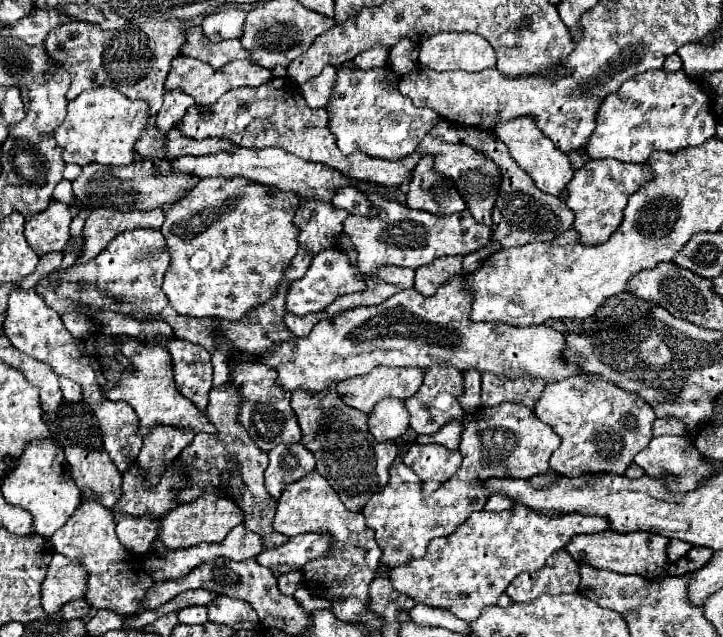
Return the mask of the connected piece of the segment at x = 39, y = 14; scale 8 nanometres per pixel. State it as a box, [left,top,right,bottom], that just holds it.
[11,10,69,44]

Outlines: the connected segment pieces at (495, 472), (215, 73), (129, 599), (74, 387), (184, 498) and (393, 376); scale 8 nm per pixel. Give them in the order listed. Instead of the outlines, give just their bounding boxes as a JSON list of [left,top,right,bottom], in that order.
[[363,402,559,568],[165,54,273,106],[51,502,153,618],[59,378,81,402],[175,380,289,548],[337,366,423,414]]

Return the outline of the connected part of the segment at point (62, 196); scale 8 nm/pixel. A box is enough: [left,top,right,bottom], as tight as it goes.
[53,180,73,204]

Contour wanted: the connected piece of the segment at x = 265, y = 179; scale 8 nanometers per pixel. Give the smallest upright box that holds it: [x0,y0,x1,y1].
[171,146,351,200]

